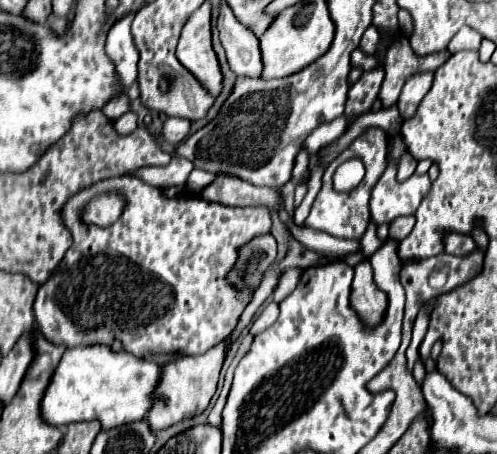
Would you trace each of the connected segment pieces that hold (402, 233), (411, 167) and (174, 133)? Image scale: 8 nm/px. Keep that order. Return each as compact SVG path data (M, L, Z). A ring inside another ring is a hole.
M400 216L396 218L392 224L390 224L390 238L396 238L396 240L404 240L410 230L414 228L414 216Z
M406 152L404 156L402 156L402 160L400 160L400 164L398 164L398 180L406 180L406 178L410 178L412 174L414 174L414 170L416 170L416 160Z
M170 116L170 118L164 120L162 136L164 136L166 142L170 142L170 144L180 144L188 134L190 134L190 120L176 118L176 116Z

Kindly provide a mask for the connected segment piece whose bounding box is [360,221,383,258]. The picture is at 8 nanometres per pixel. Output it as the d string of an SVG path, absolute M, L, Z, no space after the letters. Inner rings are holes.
M370 221L367 230L360 240L360 251L366 256L371 257L383 242L376 235L377 225Z

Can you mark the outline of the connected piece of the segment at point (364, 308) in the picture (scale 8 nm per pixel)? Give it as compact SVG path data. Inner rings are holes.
M368 258L356 264L354 270L356 274L354 274L352 294L350 294L352 308L356 310L356 314L366 326L376 328L386 316L388 296L382 290L378 290L378 286L374 284L373 269Z

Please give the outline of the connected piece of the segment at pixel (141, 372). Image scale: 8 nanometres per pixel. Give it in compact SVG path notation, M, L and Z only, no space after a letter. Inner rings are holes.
M104 344L66 348L40 402L42 418L50 426L100 420L102 428L142 420L150 410L150 394L154 392L158 376L160 366L156 362L138 360L128 352L112 352L110 346Z

